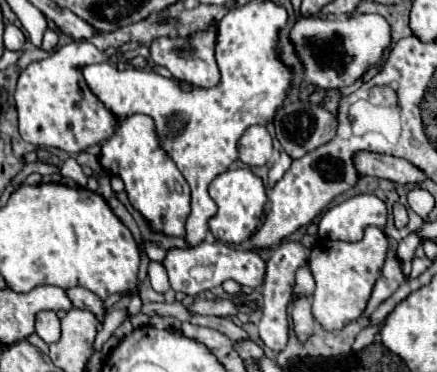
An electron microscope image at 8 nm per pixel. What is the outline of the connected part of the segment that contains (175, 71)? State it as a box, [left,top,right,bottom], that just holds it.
[149,23,219,87]

